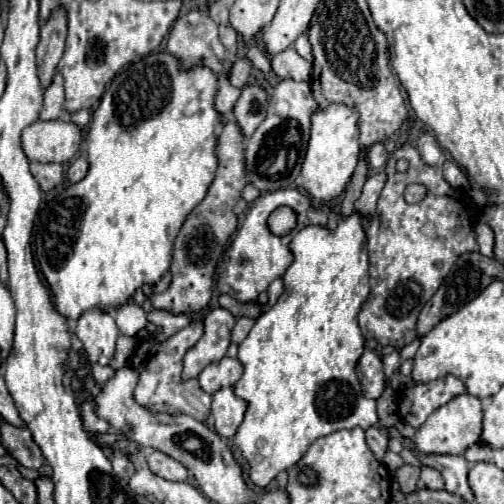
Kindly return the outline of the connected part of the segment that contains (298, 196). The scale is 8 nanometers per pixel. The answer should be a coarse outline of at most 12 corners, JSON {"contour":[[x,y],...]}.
{"contour":[[297,189],[251,203],[217,269],[217,289],[257,301],[291,265],[287,243],[267,227],[269,215],[293,207],[299,231],[325,225]]}

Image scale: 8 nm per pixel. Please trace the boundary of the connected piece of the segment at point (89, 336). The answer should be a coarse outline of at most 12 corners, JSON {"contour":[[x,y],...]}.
{"contour":[[95,307],[77,319],[91,363],[107,365],[119,329],[113,315]]}

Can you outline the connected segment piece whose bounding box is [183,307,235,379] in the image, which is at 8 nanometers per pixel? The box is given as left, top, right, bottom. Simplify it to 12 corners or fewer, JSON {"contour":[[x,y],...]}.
{"contour":[[205,315],[203,337],[185,355],[183,379],[225,357],[235,317]]}

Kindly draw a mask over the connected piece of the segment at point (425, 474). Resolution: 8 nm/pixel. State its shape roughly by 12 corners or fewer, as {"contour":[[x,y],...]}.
{"contour":[[421,467],[419,489],[443,489],[437,469]]}

